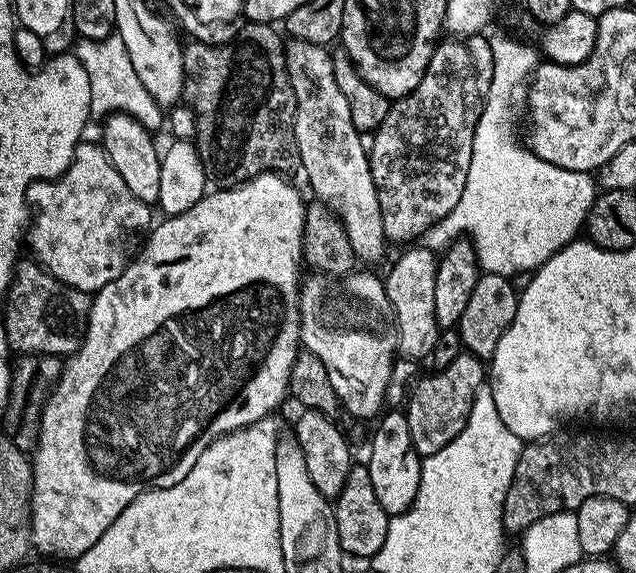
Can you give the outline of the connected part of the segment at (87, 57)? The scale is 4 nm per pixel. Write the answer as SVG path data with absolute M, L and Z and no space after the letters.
M107 36L102 40L83 40L74 47L73 53L81 60L85 72L89 72L92 115L128 114L144 124L158 120L161 108L155 103L153 96L145 92L145 84L141 84L137 72L133 72L133 64L129 64L129 52L122 39Z

